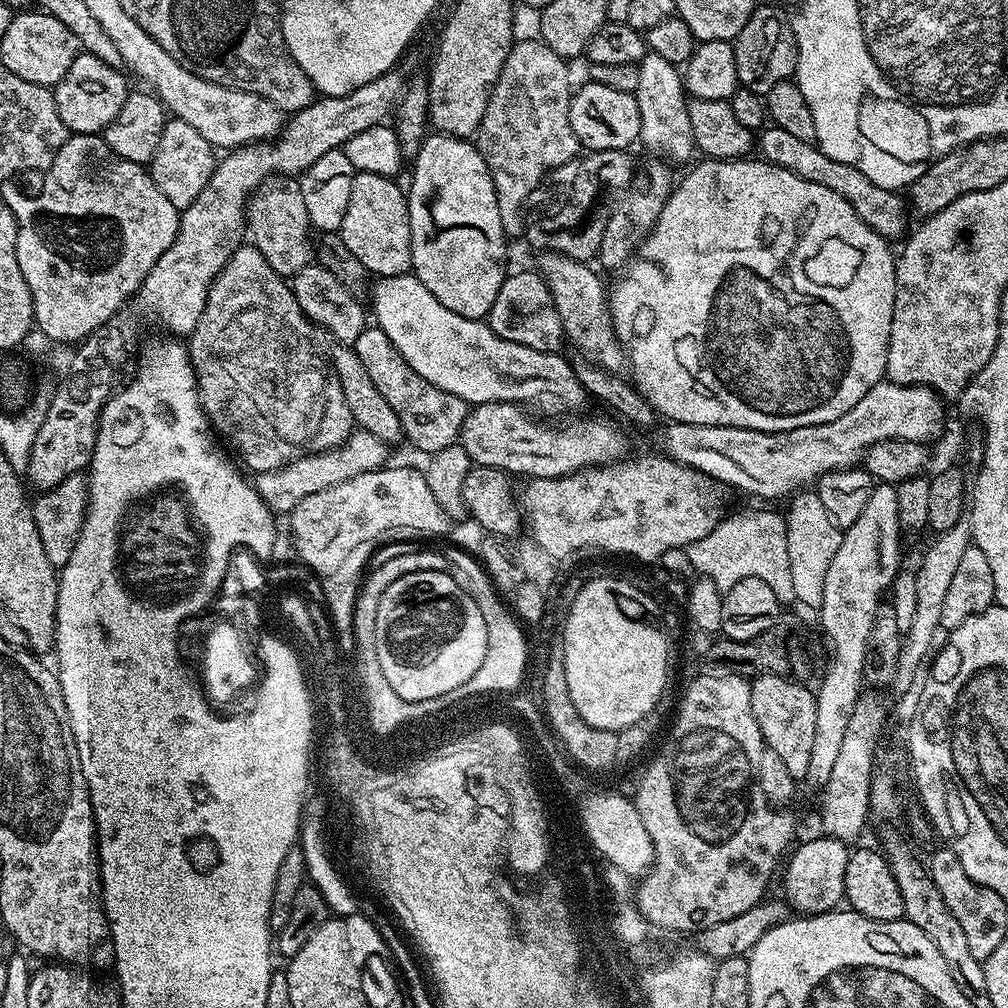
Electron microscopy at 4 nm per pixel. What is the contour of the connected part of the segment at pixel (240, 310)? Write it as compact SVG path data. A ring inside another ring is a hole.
M241 243L235 254L229 258L225 268L220 271L220 277L212 283L206 298L206 306L198 318L196 329L187 337L186 343L188 359L192 362L192 368L196 372L196 382L200 386L200 405L204 407L204 415L208 417L208 423L223 439L225 436L240 451L241 458L253 468L253 473L273 472L275 468L282 468L303 456L312 456L315 452L329 452L331 448L344 443L354 431L352 415L342 394L342 382L338 382L338 374L326 359L325 353L324 356L320 353L315 334L317 335L307 314L298 306L296 296L292 293L291 283L272 269L270 262L262 256L255 244Z

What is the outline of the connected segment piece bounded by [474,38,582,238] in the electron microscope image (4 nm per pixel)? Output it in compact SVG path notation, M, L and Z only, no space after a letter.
M533 38L533 40L517 39L513 43L510 54L506 58L506 62L502 66L502 74L498 74L498 82L494 86L494 90L490 94L490 102L486 106L486 114L482 114L482 122L480 123L480 130L474 137L474 143L479 148L482 158L488 167L488 173L492 175L492 181L496 187L496 197L498 198L498 214L502 218L502 230L505 237L512 238L512 236L523 237L526 232L526 215L524 216L524 203L528 200L528 195L539 186L544 180L544 175L555 173L556 169L560 168L566 162L576 159L578 153L581 151L582 145L578 137L574 134L574 130L570 126L570 102L572 101L572 94L574 91L574 83L572 84L572 76L568 73L569 61L565 57L554 54L554 50L550 50L550 46L546 46L543 40Z

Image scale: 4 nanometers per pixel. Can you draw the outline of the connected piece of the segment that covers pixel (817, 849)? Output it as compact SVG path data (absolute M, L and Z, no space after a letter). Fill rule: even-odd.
M823 834L817 836L817 840L808 840L800 845L797 843L796 853L794 848L787 857L786 867L783 869L785 872L782 896L789 909L796 914L817 916L823 912L833 911L839 905L836 903L844 900L849 845L845 841L835 840L833 836Z

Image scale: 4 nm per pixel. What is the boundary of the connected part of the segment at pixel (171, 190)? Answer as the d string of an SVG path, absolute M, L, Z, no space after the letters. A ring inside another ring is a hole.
M170 118L165 121L162 136L159 138L158 150L148 165L153 182L158 186L166 198L178 210L188 208L195 198L198 198L213 176L216 165L215 149L212 144L206 142L202 134L195 130L194 126L187 125L178 118Z

